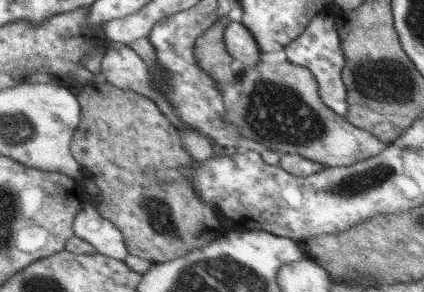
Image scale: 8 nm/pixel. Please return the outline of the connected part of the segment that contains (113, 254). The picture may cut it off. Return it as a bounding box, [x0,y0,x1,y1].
[73,203,129,262]

